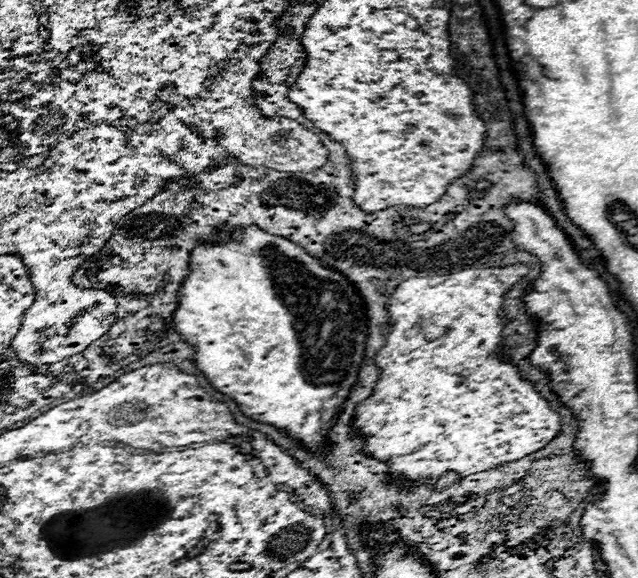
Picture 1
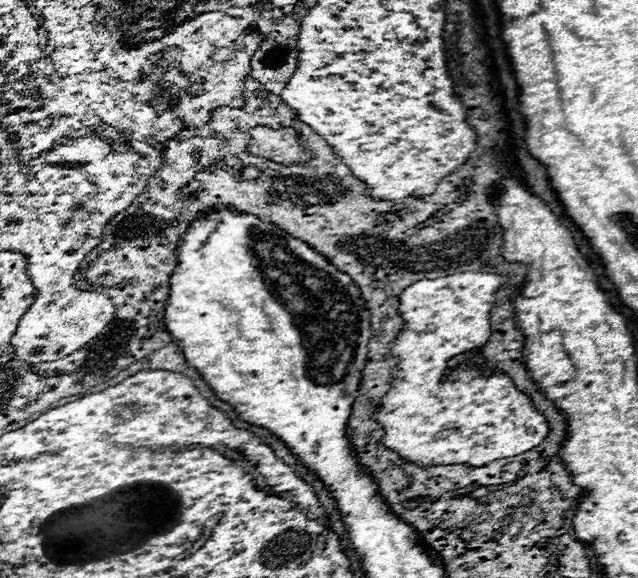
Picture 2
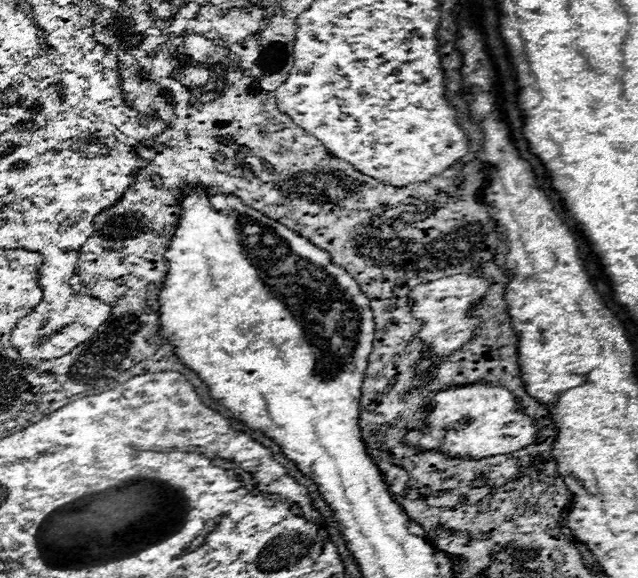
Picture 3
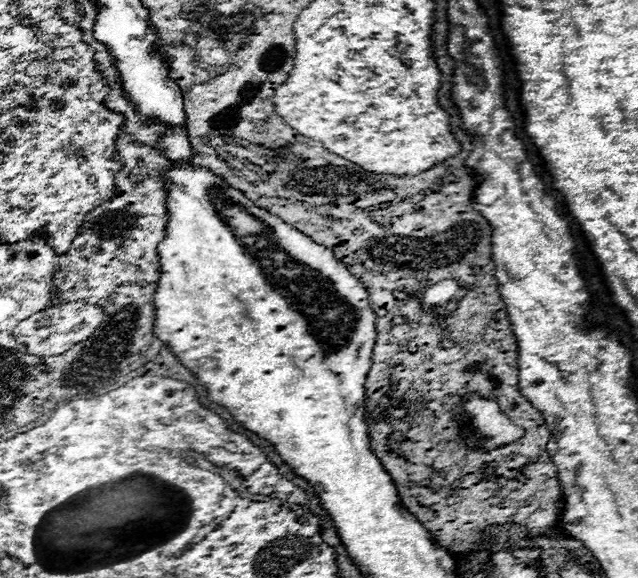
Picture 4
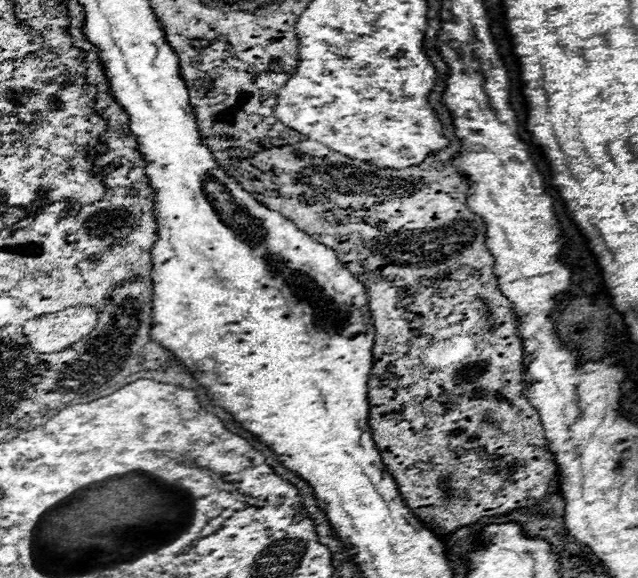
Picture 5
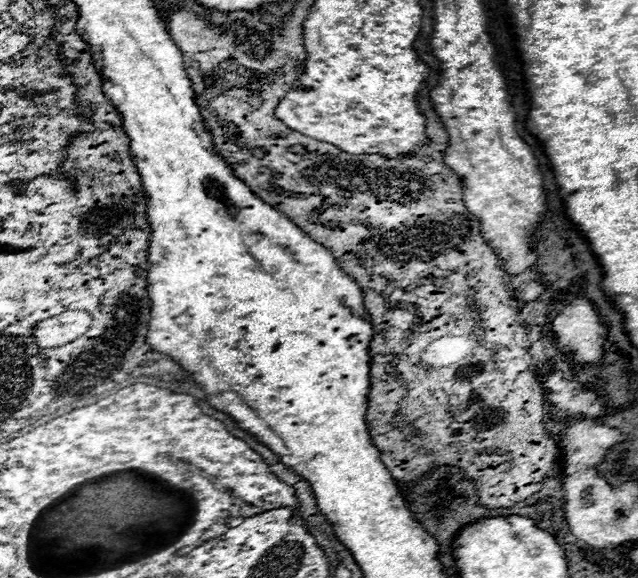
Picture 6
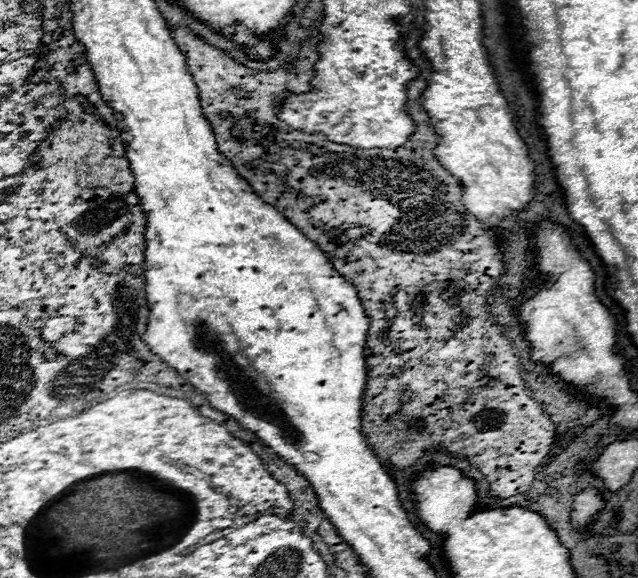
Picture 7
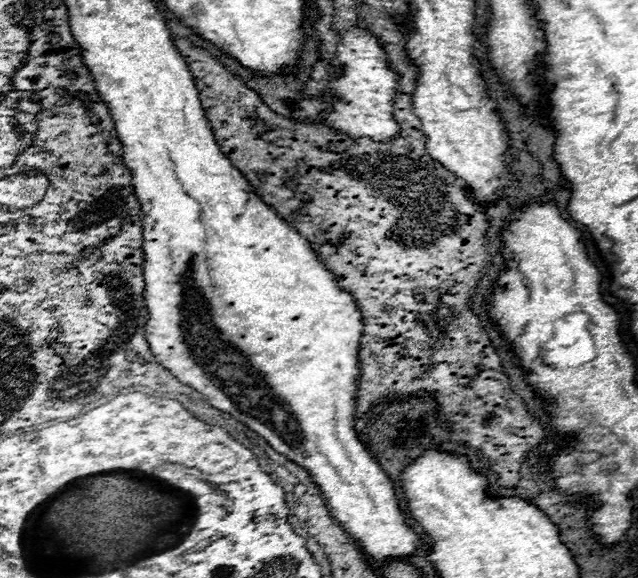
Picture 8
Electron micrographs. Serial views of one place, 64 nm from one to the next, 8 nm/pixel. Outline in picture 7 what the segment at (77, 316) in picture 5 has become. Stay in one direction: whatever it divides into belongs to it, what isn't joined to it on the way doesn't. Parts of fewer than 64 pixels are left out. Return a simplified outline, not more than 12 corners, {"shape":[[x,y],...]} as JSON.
{"shape":[[70,316],[50,318],[42,328],[42,338],[54,342],[74,328]]}

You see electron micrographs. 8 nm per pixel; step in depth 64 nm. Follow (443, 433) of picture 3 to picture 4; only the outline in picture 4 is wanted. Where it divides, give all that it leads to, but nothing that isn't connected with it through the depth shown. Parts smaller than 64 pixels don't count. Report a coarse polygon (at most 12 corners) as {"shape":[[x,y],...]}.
{"shape":[[468,398],[476,434],[490,438],[488,450],[524,434],[496,402]]}

